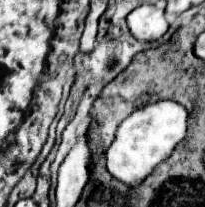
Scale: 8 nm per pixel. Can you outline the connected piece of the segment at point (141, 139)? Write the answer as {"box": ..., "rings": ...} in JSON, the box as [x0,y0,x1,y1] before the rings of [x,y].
{"box":[107,100,187,186],"rings":[[[171,100],[147,104],[121,122],[115,142],[107,150],[107,170],[117,180],[129,186],[143,182],[143,178],[147,178],[151,170],[155,170],[155,166],[159,166],[165,158],[169,158],[177,142],[185,138],[185,132],[187,132],[187,110],[183,110],[183,106]]]}

